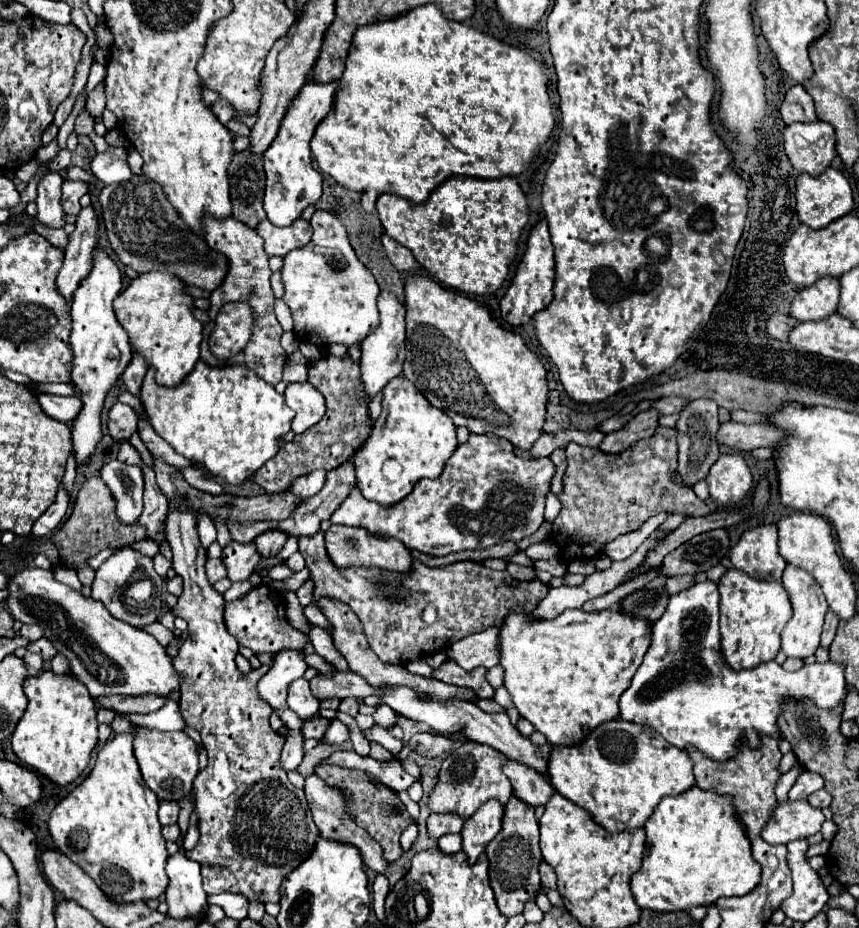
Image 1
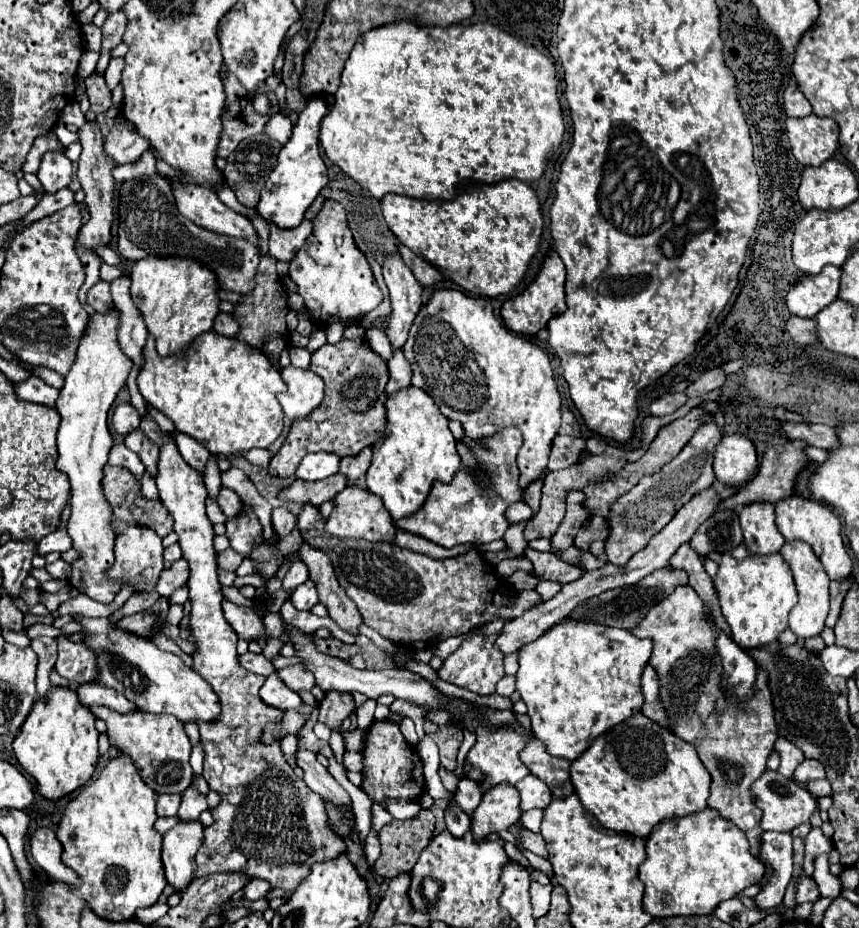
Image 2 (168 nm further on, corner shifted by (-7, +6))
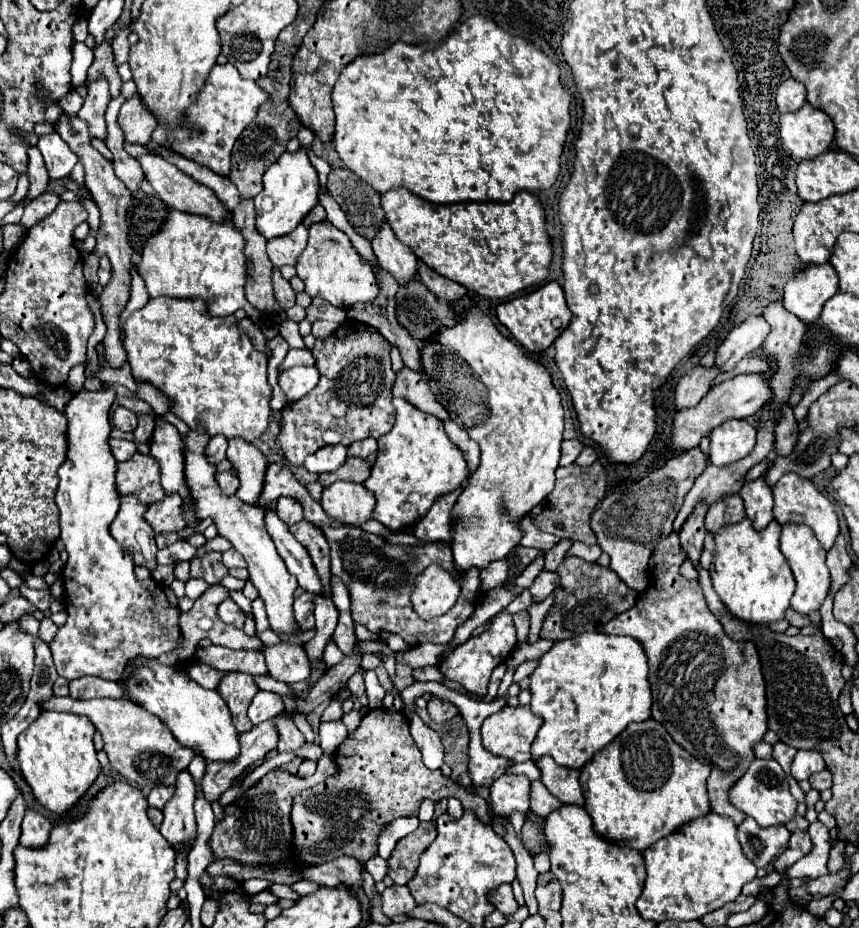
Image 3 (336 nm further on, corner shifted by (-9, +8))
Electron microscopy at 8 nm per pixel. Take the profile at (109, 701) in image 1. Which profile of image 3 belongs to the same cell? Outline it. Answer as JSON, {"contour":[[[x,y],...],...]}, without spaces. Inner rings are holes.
{"contour":[[[81,677],[69,683],[73,699],[95,699],[95,697],[123,697],[123,689],[117,681],[103,681],[97,677]]]}

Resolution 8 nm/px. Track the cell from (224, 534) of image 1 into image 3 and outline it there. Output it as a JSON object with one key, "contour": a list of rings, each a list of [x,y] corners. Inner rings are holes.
{"contour":[[[213,437],[207,445],[207,461],[209,465],[217,465],[225,459],[225,451],[227,451],[227,441],[223,441],[223,437]]]}

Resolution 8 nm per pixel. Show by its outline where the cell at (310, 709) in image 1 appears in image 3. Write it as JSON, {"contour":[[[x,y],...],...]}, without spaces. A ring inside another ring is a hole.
{"contour":[[[279,643],[263,649],[265,663],[269,669],[269,675],[283,683],[297,683],[305,681],[311,675],[309,659],[303,653],[303,649],[295,649],[295,645]]]}

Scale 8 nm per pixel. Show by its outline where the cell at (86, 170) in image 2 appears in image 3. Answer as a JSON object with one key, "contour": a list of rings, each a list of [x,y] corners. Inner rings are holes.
{"contour":[[[99,79],[95,83],[89,83],[89,93],[85,97],[85,103],[81,107],[81,111],[77,113],[79,119],[87,121],[89,131],[93,137],[107,141],[107,125],[105,125],[105,109],[111,101],[109,95],[109,85],[107,81]]]}

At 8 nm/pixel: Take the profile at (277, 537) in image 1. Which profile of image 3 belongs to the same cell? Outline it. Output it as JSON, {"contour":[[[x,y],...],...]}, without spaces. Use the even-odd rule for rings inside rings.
{"contour":[[[279,497],[277,499],[277,515],[281,521],[285,521],[291,527],[299,519],[303,519],[303,507],[291,497]]]}

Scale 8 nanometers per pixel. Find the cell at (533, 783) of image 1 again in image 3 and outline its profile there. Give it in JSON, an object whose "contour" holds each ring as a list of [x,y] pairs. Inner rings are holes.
{"contour":[[[541,781],[531,783],[531,811],[539,817],[547,817],[551,811],[559,809],[561,801],[555,799]]]}

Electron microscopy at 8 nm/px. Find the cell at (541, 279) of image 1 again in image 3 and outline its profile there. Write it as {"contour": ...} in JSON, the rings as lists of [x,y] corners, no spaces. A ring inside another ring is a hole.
{"contour":[[[549,281],[543,287],[523,295],[515,297],[511,301],[505,301],[503,305],[497,307],[497,319],[511,331],[511,335],[529,351],[543,351],[547,349],[559,333],[569,325],[571,311],[565,305],[565,295],[563,289],[557,281]]]}

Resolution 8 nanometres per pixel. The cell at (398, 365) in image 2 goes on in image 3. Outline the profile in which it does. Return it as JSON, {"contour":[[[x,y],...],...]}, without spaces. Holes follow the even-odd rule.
{"contour":[[[403,367],[401,371],[397,371],[397,379],[393,385],[393,397],[401,397],[409,401],[415,407],[423,409],[425,413],[435,415],[441,421],[449,421],[449,413],[435,401],[435,397],[431,397],[431,389],[427,389],[425,377],[409,367]]]}

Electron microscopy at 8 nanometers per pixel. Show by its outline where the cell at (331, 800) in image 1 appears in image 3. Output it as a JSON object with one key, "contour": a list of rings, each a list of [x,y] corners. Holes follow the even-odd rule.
{"contour":[[[277,719],[277,725],[279,725],[279,745],[277,745],[279,751],[291,753],[305,745],[305,737],[301,735],[301,731],[295,727],[293,721]]]}

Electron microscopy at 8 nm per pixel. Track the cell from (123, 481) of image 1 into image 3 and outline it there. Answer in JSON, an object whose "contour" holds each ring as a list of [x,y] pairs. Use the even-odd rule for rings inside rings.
{"contour":[[[111,439],[109,445],[111,445],[111,451],[113,451],[113,455],[115,455],[117,461],[129,461],[137,453],[137,445],[133,441]]]}

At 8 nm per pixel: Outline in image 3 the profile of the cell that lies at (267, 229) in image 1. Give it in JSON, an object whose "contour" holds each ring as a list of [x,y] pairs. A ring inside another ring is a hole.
{"contour":[[[301,223],[301,225],[297,225],[297,229],[293,233],[267,241],[267,255],[275,267],[295,265],[297,257],[305,249],[305,245],[307,245],[307,227]]]}

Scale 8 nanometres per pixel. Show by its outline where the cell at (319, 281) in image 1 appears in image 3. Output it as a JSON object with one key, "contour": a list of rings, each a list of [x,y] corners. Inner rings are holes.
{"contour":[[[321,221],[309,227],[309,243],[299,255],[295,267],[297,275],[305,283],[305,291],[311,297],[321,297],[335,307],[349,309],[355,303],[369,303],[379,293],[371,265],[355,251],[349,237],[329,221]]]}

